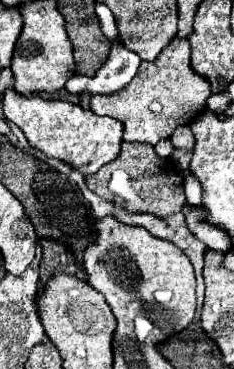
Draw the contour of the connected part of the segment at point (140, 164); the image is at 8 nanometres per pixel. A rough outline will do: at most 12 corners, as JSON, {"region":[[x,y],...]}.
{"region":[[123,142],[87,188],[133,212],[167,218],[183,176],[151,144]]}

